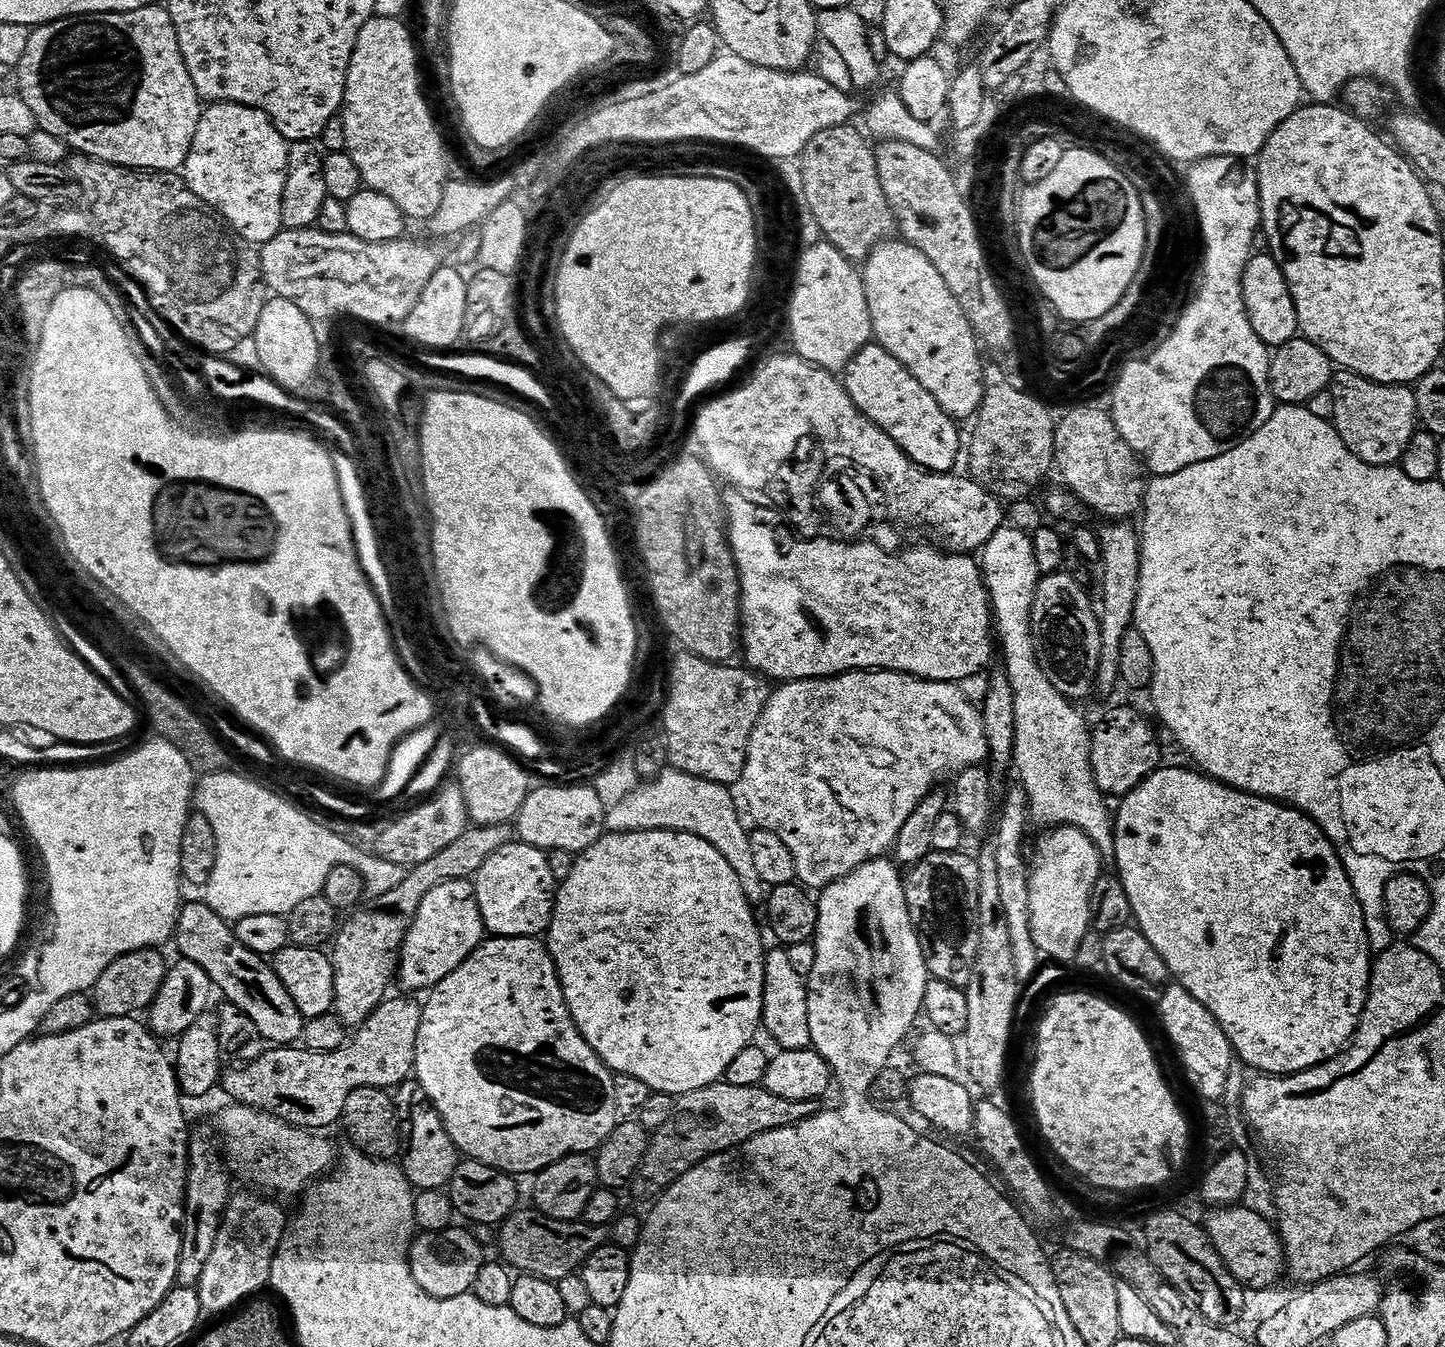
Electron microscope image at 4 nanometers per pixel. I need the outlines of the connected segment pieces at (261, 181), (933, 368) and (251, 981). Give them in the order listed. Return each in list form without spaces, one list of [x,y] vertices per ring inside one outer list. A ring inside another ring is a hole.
[[[213,103],[205,110],[204,116],[202,112],[194,129],[192,153],[188,155],[186,165],[189,189],[205,209],[213,213],[216,211],[215,215],[245,245],[266,245],[284,228],[284,187],[288,181],[286,173],[290,168],[288,148],[290,148],[289,141],[280,135],[264,112],[256,108],[247,108],[245,104]]]
[[[884,242],[879,245],[869,255],[866,261],[866,267],[863,269],[864,289],[866,290],[866,302],[868,309],[872,315],[872,331],[878,337],[879,343],[887,348],[888,353],[894,358],[898,358],[898,362],[902,362],[902,366],[906,366],[910,370],[910,374],[914,374],[914,378],[918,378],[918,382],[922,382],[922,386],[926,386],[926,390],[930,390],[930,394],[934,394],[934,402],[938,402],[938,406],[942,406],[942,410],[949,418],[960,418],[964,414],[979,413],[980,404],[984,402],[984,382],[981,379],[982,371],[982,349],[977,344],[977,338],[972,323],[969,320],[969,313],[960,305],[961,297],[957,295],[953,288],[947,284],[942,274],[938,274],[938,270],[928,261],[928,255],[920,251],[915,244],[911,242],[899,242],[900,244],[888,244]]]
[[[196,902],[181,911],[174,944],[180,947],[179,955],[183,959],[207,970],[209,980],[220,986],[227,999],[252,1019],[261,1041],[269,1040],[272,1046],[292,1046],[303,1037],[306,1021],[286,986],[254,950],[238,940],[233,929],[222,917],[214,914],[207,903]]]

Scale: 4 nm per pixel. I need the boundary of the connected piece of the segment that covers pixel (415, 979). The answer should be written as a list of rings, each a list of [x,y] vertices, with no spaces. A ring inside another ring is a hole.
[[[467,879],[447,880],[425,895],[417,916],[413,920],[404,944],[400,948],[398,980],[412,994],[431,990],[448,977],[451,972],[461,968],[477,951],[476,947],[486,937],[484,919],[474,895],[474,888]]]

